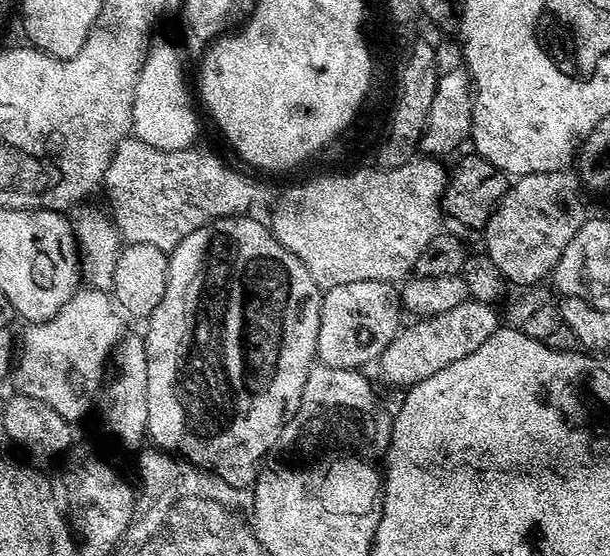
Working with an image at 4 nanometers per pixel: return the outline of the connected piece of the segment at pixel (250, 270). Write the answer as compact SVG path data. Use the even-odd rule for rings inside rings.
M250 214L227 215L223 219L212 219L210 223L201 225L201 229L193 229L189 237L185 237L169 252L167 261L167 284L165 297L161 297L161 305L153 309L149 316L151 328L145 331L147 360L149 361L149 417L147 418L147 435L156 448L174 453L185 460L190 460L202 468L208 468L218 474L230 485L250 488L261 471L261 464L275 449L275 442L281 437L285 425L297 413L301 405L301 397L305 389L305 381L317 359L317 333L321 325L321 309L323 295L321 289L313 281L309 269L289 251L271 232L266 222L258 223L250 219Z

